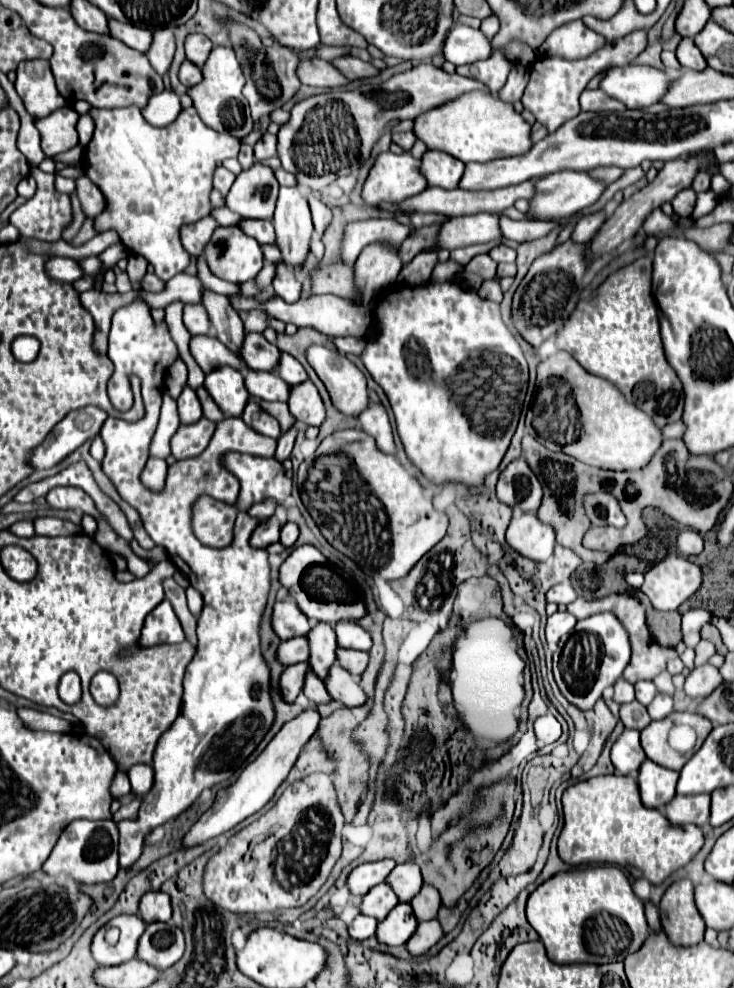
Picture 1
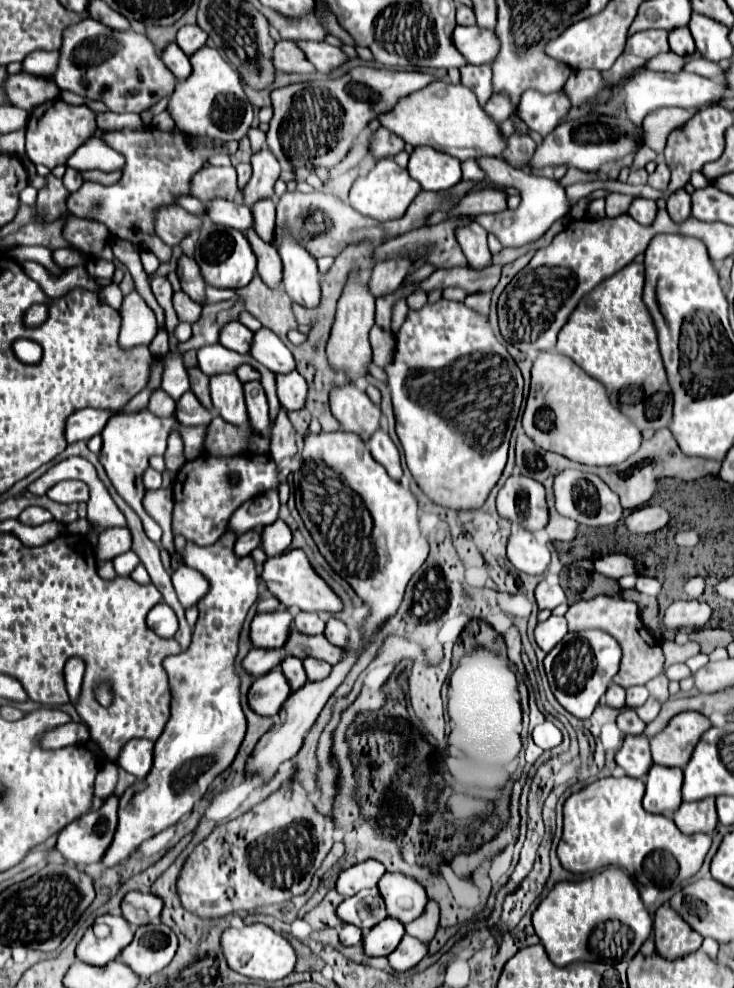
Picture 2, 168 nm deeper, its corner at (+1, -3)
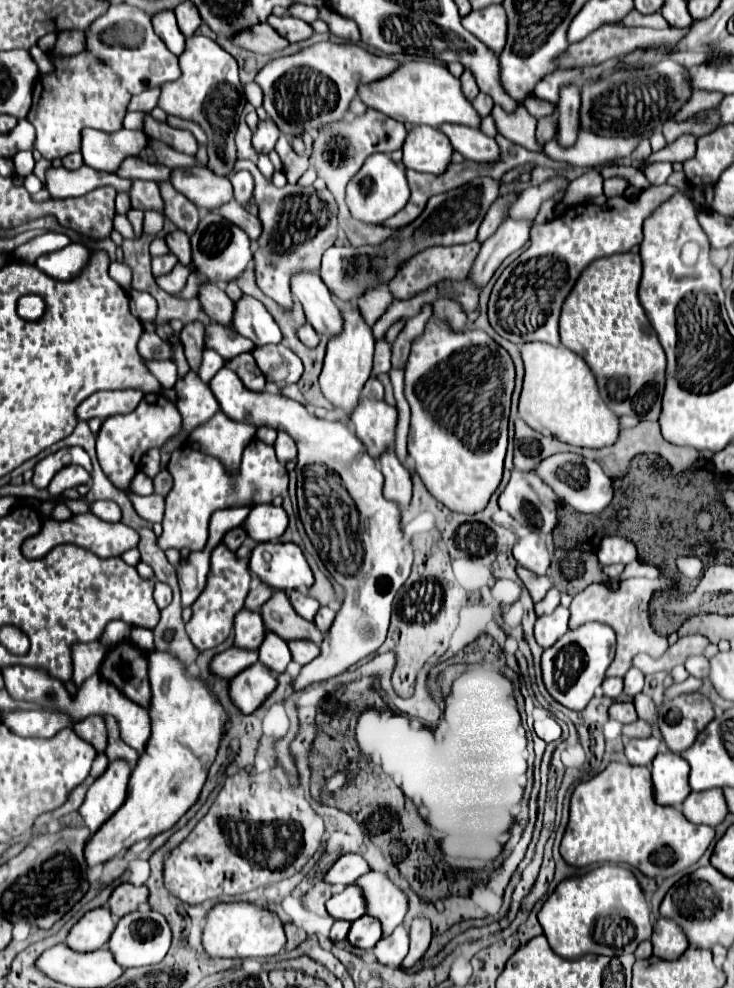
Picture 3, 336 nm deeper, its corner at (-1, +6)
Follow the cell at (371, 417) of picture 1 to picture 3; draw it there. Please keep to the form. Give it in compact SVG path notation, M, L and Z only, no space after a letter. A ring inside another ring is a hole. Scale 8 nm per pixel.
M388 448L380 458L380 468L382 474L386 478L384 484L384 496L388 500L398 500L400 508L406 508L410 498L412 498L412 480L408 470L402 466L402 462L398 460L394 448Z

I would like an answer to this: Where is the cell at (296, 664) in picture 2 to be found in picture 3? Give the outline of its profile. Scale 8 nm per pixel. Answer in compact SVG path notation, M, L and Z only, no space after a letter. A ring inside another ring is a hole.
M270 632L270 636L266 636L258 654L260 654L260 662L266 664L274 674L286 672L288 664L292 662L288 644L280 636L274 636L274 632Z

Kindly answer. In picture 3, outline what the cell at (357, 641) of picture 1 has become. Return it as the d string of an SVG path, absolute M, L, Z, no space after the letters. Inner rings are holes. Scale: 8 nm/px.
M322 606L322 608L318 610L318 616L314 618L314 624L318 624L318 628L326 634L326 632L330 630L330 626L332 626L334 618L336 618L336 612L334 612L334 610L330 610L328 606Z

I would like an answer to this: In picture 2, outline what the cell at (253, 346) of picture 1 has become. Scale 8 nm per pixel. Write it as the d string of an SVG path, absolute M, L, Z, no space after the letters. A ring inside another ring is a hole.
M230 321L220 327L220 345L236 353L248 353L250 343L252 343L252 331L244 327L240 321Z

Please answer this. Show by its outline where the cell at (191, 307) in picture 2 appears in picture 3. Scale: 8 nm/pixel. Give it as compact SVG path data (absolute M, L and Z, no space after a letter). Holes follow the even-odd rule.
M178 264L178 266L174 266L174 272L170 272L170 276L156 278L156 282L168 294L180 294L186 286L186 278L188 278L190 272L192 272L190 268L182 268L182 264Z

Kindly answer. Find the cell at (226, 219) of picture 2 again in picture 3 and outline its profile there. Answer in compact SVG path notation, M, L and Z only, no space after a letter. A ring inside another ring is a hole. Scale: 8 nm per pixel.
M180 168L172 172L170 184L184 194L196 208L214 212L234 200L234 190L228 178L216 176L208 168Z

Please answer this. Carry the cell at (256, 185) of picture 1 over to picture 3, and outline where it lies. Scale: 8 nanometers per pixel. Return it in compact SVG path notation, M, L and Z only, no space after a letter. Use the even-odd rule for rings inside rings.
M270 120L260 122L252 136L252 146L258 154L270 154L276 146L278 136L280 136L280 132L278 132L278 128L274 128L274 124L270 124Z

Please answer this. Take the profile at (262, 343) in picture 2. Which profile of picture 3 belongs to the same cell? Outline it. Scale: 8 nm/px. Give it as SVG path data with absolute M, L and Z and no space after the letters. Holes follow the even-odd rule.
M242 296L242 300L236 302L232 326L244 338L252 340L256 346L282 342L282 332L280 332L278 324L266 312L266 308L252 296Z

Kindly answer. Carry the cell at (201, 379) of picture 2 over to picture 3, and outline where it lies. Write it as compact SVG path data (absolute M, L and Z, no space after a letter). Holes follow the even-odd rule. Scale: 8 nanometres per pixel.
M200 322L186 324L184 330L180 332L180 340L184 344L184 352L186 352L190 368L198 372L202 364L202 352L206 350L204 348L204 326Z

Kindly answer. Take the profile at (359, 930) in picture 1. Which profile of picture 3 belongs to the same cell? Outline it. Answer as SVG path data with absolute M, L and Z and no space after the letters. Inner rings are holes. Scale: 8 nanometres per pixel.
M336 920L332 930L330 930L330 938L334 942L340 942L340 940L346 940L348 932L350 932L350 922L348 920Z

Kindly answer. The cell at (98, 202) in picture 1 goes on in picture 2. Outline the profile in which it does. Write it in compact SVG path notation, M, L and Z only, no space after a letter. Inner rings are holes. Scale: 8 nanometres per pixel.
M66 167L66 175L64 175L62 181L64 181L64 187L66 187L70 193L74 193L76 189L80 189L80 185L84 183L82 173L76 171L76 169L72 169L72 167Z

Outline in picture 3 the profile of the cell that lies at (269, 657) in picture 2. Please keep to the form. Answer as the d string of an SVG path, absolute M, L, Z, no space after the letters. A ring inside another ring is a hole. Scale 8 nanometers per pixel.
M228 648L226 652L214 656L212 672L222 678L234 678L256 662L258 662L258 652L242 650L242 648Z

